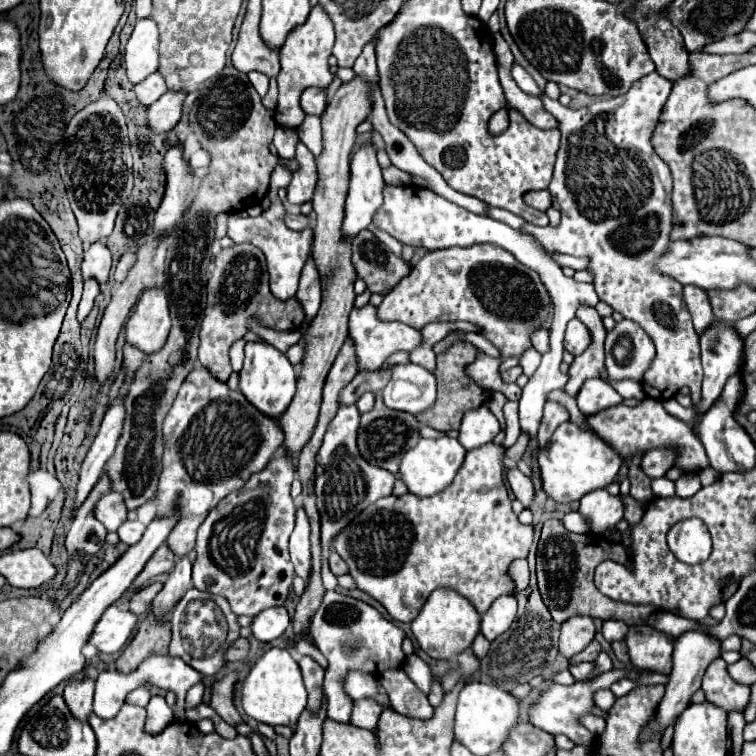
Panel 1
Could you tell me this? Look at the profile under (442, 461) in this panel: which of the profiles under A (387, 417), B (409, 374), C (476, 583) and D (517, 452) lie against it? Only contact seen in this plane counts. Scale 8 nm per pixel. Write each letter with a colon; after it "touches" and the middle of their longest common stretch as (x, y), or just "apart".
A: touches (405, 454)
B: apart
C: touches (443, 487)
D: apart

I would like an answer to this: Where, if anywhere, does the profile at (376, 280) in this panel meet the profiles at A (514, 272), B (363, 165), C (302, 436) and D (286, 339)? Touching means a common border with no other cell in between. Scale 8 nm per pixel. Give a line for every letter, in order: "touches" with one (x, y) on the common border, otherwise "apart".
A: touches (398, 282)
B: touches (358, 232)
C: touches (351, 259)
D: apart

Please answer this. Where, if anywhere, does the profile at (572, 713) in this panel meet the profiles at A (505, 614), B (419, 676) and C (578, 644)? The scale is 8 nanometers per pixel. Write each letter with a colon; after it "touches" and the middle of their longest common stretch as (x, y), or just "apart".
A: apart
B: apart
C: apart

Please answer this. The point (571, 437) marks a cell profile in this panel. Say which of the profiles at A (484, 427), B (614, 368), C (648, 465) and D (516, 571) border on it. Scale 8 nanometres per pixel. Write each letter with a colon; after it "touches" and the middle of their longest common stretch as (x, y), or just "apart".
A: apart
B: apart
C: apart
D: apart

